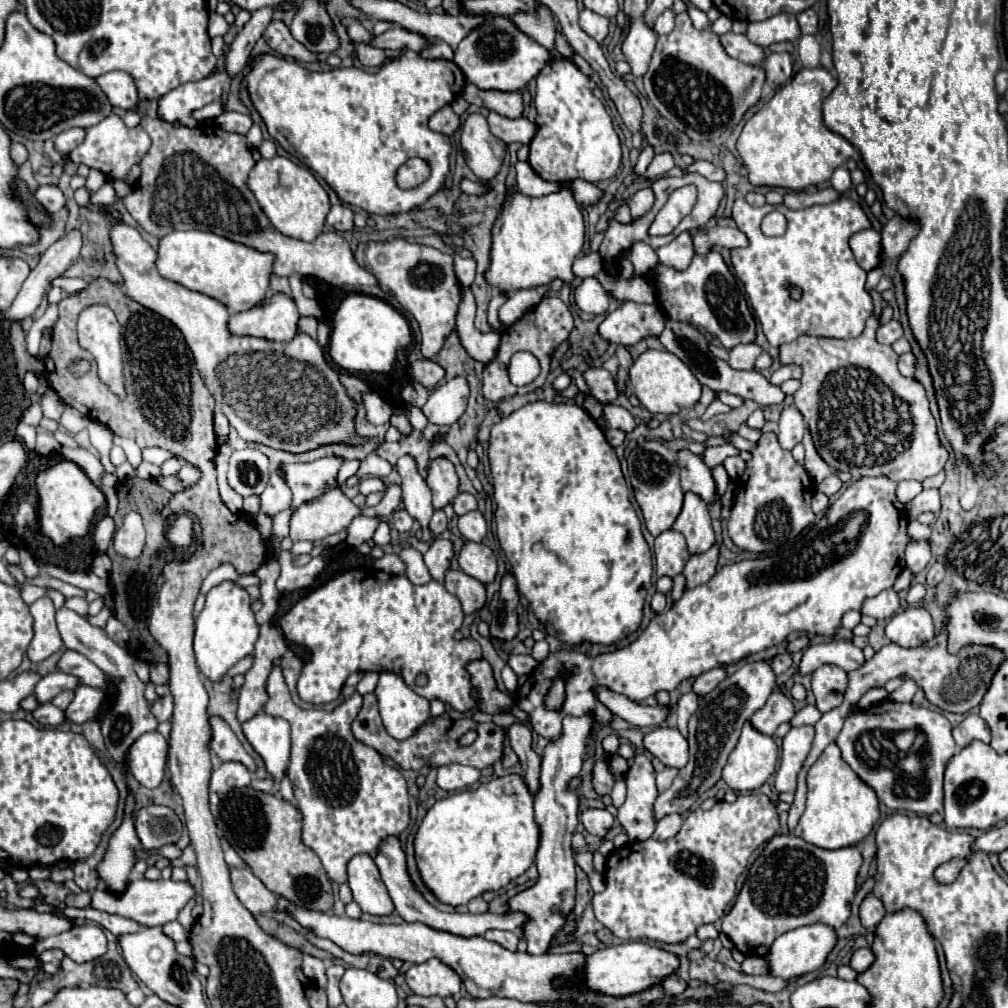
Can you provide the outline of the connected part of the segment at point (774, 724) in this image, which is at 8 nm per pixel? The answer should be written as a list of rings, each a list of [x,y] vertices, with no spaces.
[[[773,691],[767,699],[767,703],[751,717],[751,725],[759,731],[759,733],[765,733],[769,737],[773,737],[775,729],[785,723],[785,721],[791,721],[791,717],[795,715],[795,707],[793,707],[793,701],[783,695],[781,691]]]

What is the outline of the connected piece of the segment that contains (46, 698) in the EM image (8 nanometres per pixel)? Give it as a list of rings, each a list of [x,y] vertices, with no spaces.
[[[55,671],[55,673],[49,673],[45,675],[39,685],[35,687],[35,697],[41,701],[41,703],[49,703],[55,695],[59,695],[61,691],[65,689],[77,689],[79,687],[79,679],[77,677],[71,677],[63,671]]]

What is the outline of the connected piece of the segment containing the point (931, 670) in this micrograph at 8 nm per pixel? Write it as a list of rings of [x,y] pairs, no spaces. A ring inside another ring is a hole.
[[[941,631],[939,637],[931,639],[929,643],[917,647],[917,649],[903,649],[895,643],[889,643],[885,647],[881,647],[869,661],[865,661],[859,669],[847,673],[847,689],[843,695],[843,703],[831,711],[827,711],[817,723],[815,723],[815,743],[813,749],[805,761],[803,771],[799,773],[799,787],[795,793],[795,801],[789,809],[789,831],[793,833],[795,825],[799,823],[799,817],[805,811],[805,795],[807,795],[807,787],[805,787],[805,773],[807,769],[817,761],[817,757],[823,753],[823,749],[835,741],[835,737],[839,735],[845,717],[855,709],[855,703],[863,697],[863,693],[867,693],[873,687],[883,687],[889,679],[895,677],[903,677],[905,679],[913,679],[927,695],[927,699],[937,705],[943,711],[951,711],[951,713],[967,713],[969,709],[977,707],[989,687],[989,681],[993,677],[993,673],[997,671],[997,667],[1003,661],[1003,653],[993,649],[993,647],[985,647],[985,645],[967,645],[963,647],[957,655],[951,655],[947,651],[947,635],[945,631]]]

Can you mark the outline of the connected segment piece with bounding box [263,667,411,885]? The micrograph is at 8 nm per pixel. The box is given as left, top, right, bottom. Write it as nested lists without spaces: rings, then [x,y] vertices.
[[[273,667],[267,691],[269,701],[263,711],[285,717],[291,723],[293,749],[289,779],[303,813],[303,843],[319,855],[329,879],[341,885],[347,881],[347,861],[351,857],[359,853],[375,857],[383,839],[391,835],[399,837],[409,827],[405,779],[399,769],[385,765],[373,747],[353,737],[351,723],[361,709],[361,695],[357,691],[331,713],[323,709],[301,709],[291,701],[279,667]]]

